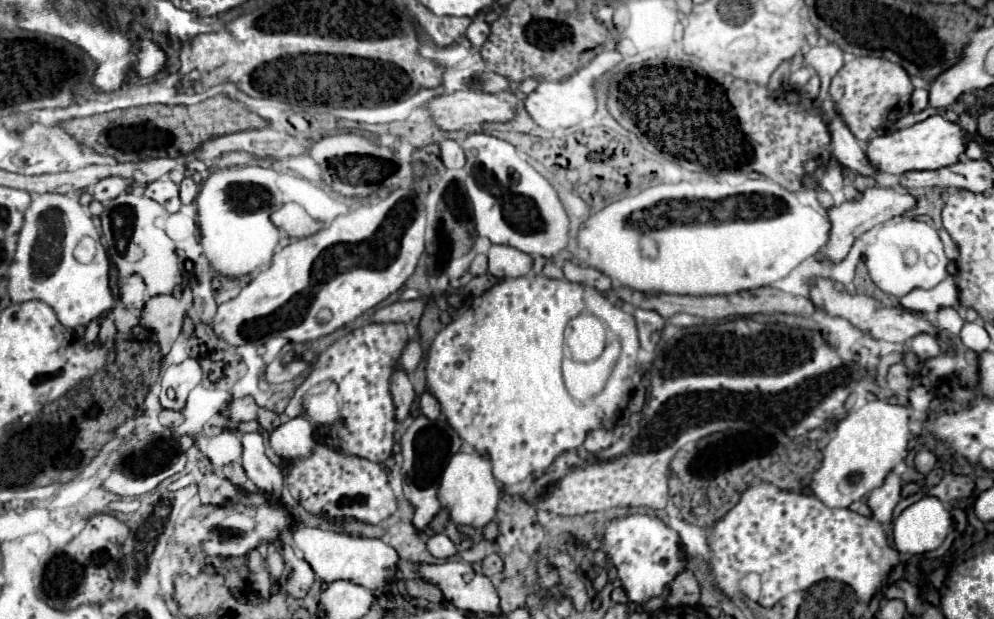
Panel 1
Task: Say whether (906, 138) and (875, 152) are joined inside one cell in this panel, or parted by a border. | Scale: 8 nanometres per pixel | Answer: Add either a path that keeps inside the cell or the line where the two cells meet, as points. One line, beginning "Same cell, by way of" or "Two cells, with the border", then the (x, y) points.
Same cell, by way of (903, 145), (877, 153)

